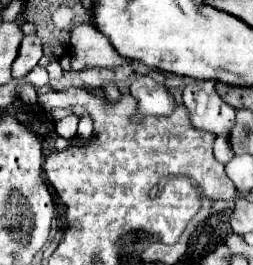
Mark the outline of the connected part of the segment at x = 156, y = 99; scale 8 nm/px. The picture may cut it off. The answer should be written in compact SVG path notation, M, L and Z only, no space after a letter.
M134 75L130 93L138 101L138 109L134 120L140 122L147 115L170 115L174 111L174 97L162 83L156 83L148 75Z

